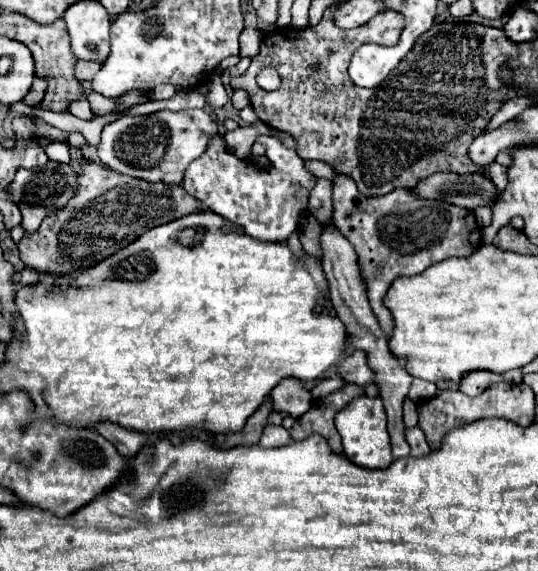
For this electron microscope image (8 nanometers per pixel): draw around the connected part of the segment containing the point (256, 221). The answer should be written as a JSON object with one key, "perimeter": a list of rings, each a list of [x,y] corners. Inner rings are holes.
{"perimeter":[[[218,134],[212,138],[208,150],[190,162],[182,186],[190,196],[196,196],[204,208],[210,208],[234,224],[244,226],[244,232],[250,236],[284,242],[296,230],[298,216],[308,206],[308,196],[316,176],[304,168],[304,162],[298,154],[276,154],[280,152],[280,144],[274,138],[258,136],[258,142],[266,148],[266,158],[272,164],[270,170],[232,156],[226,150],[222,134]]]}

